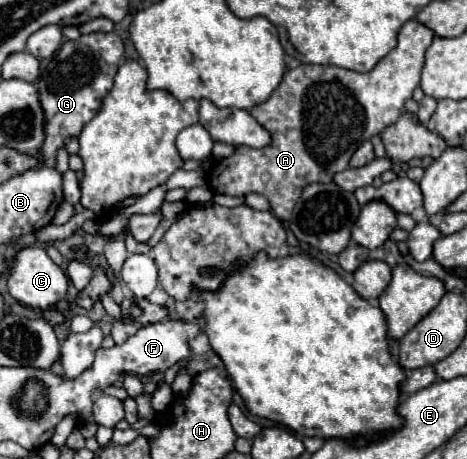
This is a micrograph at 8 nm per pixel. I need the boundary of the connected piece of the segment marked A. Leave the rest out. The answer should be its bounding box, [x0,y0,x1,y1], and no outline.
[209,19,433,219]

